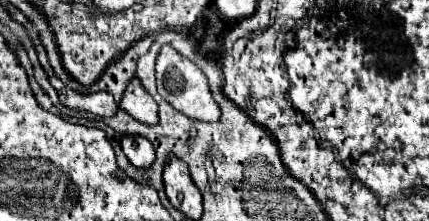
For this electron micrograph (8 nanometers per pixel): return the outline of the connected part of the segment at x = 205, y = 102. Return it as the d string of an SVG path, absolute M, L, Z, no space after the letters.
M163 45L157 55L157 91L167 103L171 103L177 111L185 113L187 117L201 121L217 121L217 117L221 115L219 105L213 101L209 81L203 75L203 71L179 51L175 51L171 45Z

